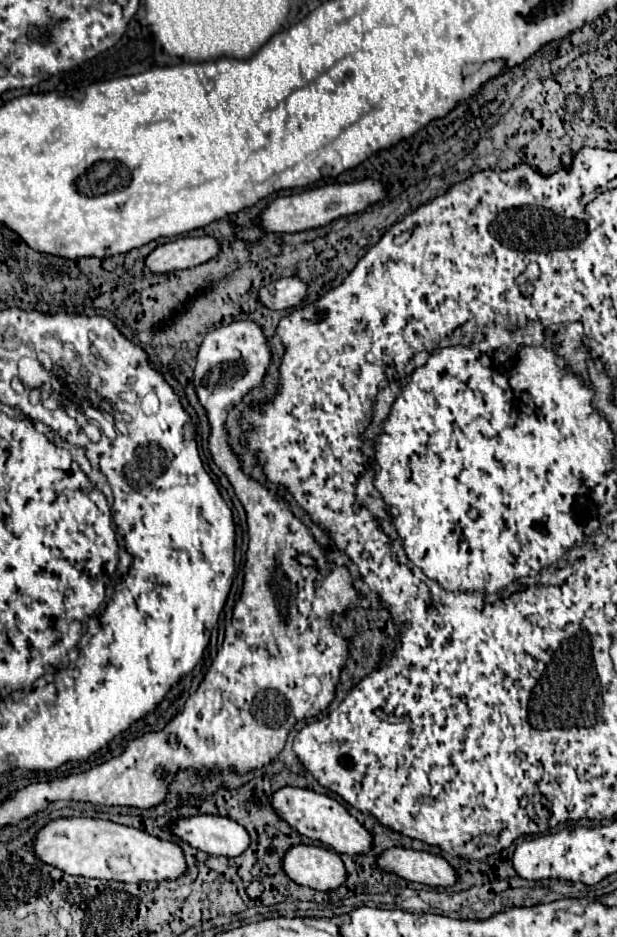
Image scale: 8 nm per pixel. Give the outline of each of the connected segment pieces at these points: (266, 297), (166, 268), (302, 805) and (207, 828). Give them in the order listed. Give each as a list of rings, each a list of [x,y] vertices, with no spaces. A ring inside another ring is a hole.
[[[280,278],[260,290],[260,302],[272,310],[298,308],[306,292],[308,286],[300,278]]]
[[[212,236],[178,238],[158,246],[146,258],[146,268],[152,272],[172,272],[200,266],[220,254],[220,242]]]
[[[286,786],[270,796],[270,802],[278,816],[282,816],[294,830],[298,830],[302,836],[308,836],[312,840],[318,840],[330,848],[334,848],[338,854],[368,854],[374,848],[372,834],[334,798],[326,794],[318,794],[304,788],[292,788]]]
[[[194,816],[188,820],[178,820],[168,828],[184,842],[210,856],[236,858],[250,846],[250,834],[246,828],[222,816]]]

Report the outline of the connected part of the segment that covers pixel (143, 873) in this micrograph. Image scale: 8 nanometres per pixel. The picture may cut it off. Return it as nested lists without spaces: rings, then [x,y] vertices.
[[[60,818],[42,828],[34,844],[36,856],[72,876],[118,882],[162,882],[186,874],[184,850],[176,842],[160,840],[148,832],[94,818]]]

